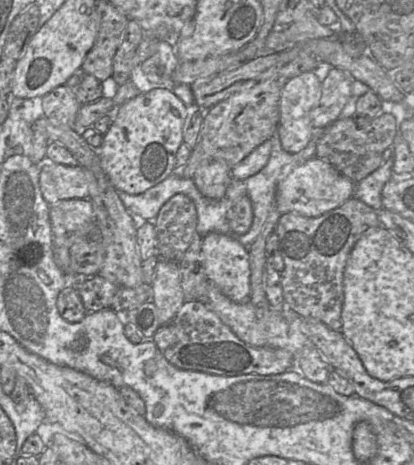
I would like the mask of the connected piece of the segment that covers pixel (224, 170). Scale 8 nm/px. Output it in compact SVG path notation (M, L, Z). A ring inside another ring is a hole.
M223 160L205 161L196 169L192 180L204 197L219 200L233 180L231 169Z

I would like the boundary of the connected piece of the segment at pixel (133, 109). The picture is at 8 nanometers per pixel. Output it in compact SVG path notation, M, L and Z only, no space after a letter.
M165 88L141 93L120 106L97 149L101 167L117 191L141 194L172 174L186 117L186 105Z

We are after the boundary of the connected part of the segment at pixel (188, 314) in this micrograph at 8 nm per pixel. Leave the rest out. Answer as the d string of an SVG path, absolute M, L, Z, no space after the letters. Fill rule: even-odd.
M185 301L172 321L161 325L151 339L173 366L224 377L282 374L294 362L294 355L286 350L246 344L202 301Z

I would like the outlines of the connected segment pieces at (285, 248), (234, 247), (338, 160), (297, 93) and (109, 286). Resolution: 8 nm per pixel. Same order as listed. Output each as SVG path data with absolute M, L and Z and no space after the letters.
M353 196L340 207L319 217L304 217L294 212L282 214L276 225L276 233L284 261L284 269L280 275L286 307L297 313L303 320L319 321L331 330L340 331L344 301L343 276L347 259L356 241L368 229L378 226L382 226L378 212Z
M210 232L202 239L201 251L209 282L233 302L249 301L251 270L248 247L227 235Z
M381 111L366 127L359 127L352 117L340 117L321 131L315 157L328 162L356 184L383 163L383 152L392 147L396 136L396 118L390 113Z
M312 71L290 78L281 89L277 132L284 151L298 153L305 149L312 139L315 129L311 123L311 111L319 100L320 89L320 80Z
M98 275L88 277L74 287L77 288L87 313L110 308L112 298L120 288Z

